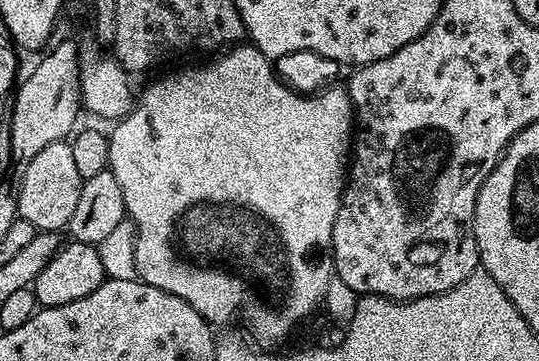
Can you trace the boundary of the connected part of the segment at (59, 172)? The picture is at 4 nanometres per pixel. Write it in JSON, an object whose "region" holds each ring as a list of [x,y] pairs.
{"region":[[[62,140],[47,144],[47,148],[43,148],[43,152],[39,152],[31,164],[27,164],[27,172],[21,178],[18,215],[36,226],[38,231],[64,231],[71,220],[71,212],[75,212],[75,204],[79,204],[82,181],[75,169],[75,156],[70,143]]]}

